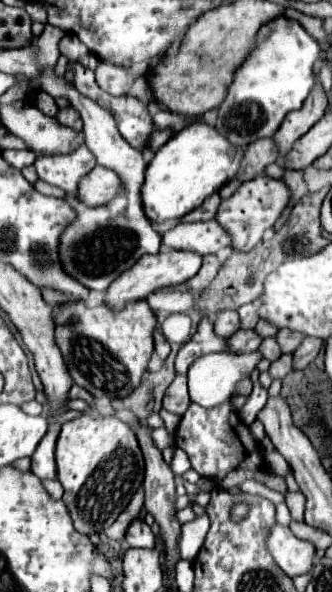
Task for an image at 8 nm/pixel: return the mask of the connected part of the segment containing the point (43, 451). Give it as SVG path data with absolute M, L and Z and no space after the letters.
M50 427L46 431L46 437L42 437L38 449L32 455L32 469L30 471L40 479L56 479L54 451L56 451L58 433L60 433L58 427Z

